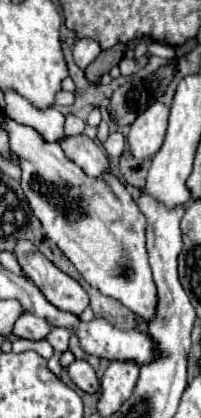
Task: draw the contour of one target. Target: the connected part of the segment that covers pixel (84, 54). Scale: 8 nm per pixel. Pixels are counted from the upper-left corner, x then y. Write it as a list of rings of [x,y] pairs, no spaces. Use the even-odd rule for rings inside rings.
[[[82,38],[82,40],[78,40],[76,44],[74,44],[74,50],[72,50],[72,56],[74,56],[74,62],[76,62],[76,66],[78,68],[86,68],[98,54],[100,54],[102,50],[100,50],[100,46],[98,46],[98,42],[94,42],[94,40],[88,40],[88,38]]]

